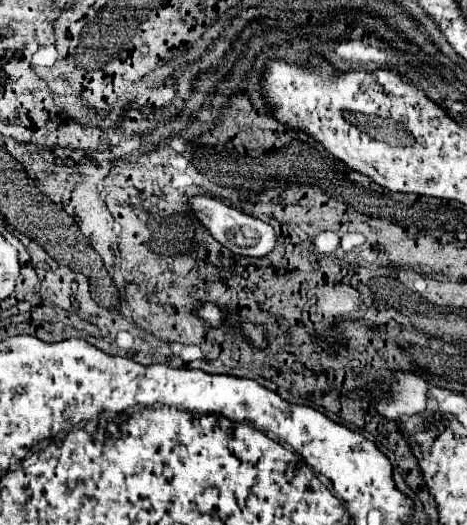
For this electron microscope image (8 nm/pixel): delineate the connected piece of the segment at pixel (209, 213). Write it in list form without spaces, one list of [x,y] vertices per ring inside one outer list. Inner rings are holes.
[[[195,195],[193,199],[187,201],[189,211],[195,215],[195,219],[211,233],[211,237],[215,241],[219,241],[221,245],[225,245],[229,251],[237,253],[237,255],[249,255],[249,257],[265,257],[273,247],[275,247],[275,231],[271,225],[267,225],[265,221],[241,213],[229,205],[225,205],[223,201],[215,199],[215,197],[207,197],[207,195]]]

